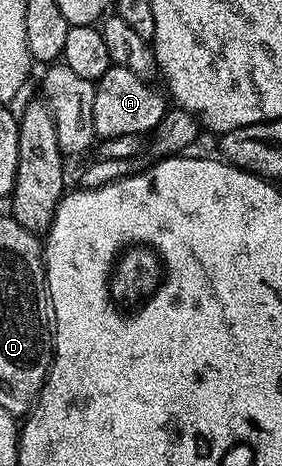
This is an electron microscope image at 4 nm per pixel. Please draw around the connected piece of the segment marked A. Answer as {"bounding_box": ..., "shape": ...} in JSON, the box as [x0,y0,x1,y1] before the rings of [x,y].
{"bounding_box":[92,64,168,139],"shape":[[[111,64],[108,71],[94,87],[94,102],[92,103],[92,123],[94,136],[98,139],[119,137],[120,135],[153,134],[154,128],[164,119],[168,108],[167,98],[161,88],[153,89],[147,78],[136,75],[128,67]]]}

